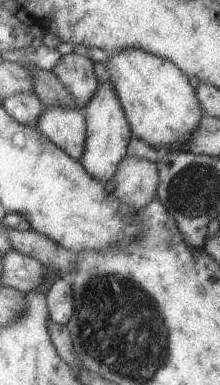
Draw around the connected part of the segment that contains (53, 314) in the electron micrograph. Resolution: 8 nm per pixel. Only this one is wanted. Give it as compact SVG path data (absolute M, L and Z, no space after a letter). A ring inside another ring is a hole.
M68 279L54 280L45 295L48 317L65 326L74 311L72 289Z

